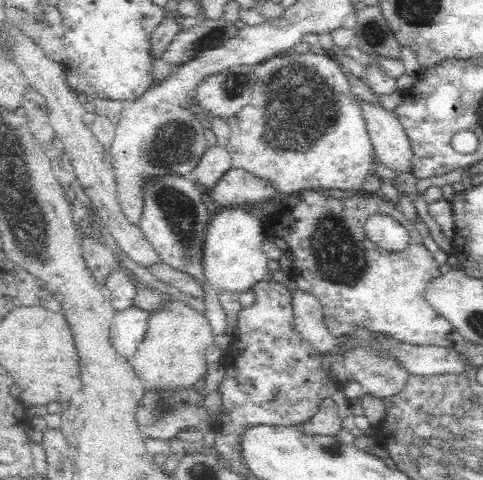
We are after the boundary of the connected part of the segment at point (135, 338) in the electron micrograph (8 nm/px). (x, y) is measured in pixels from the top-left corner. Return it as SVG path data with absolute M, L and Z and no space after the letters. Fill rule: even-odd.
M136 306L117 311L110 327L110 338L119 354L130 360L148 330L152 312Z

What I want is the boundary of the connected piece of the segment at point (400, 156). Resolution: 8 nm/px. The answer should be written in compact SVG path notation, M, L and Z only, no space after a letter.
M362 103L361 106L378 163L398 174L410 172L414 151L401 123L386 109Z

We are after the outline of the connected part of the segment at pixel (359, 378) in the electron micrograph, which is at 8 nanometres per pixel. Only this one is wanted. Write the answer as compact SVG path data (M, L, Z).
M356 349L343 362L346 374L358 382L364 395L388 398L404 388L409 375L396 362L374 355L372 351Z

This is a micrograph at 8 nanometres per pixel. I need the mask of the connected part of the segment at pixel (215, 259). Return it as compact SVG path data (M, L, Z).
M234 207L220 211L212 226L209 226L204 241L204 274L218 292L239 294L254 290L255 286L268 279L269 260L262 250L266 239L265 224L261 218Z

